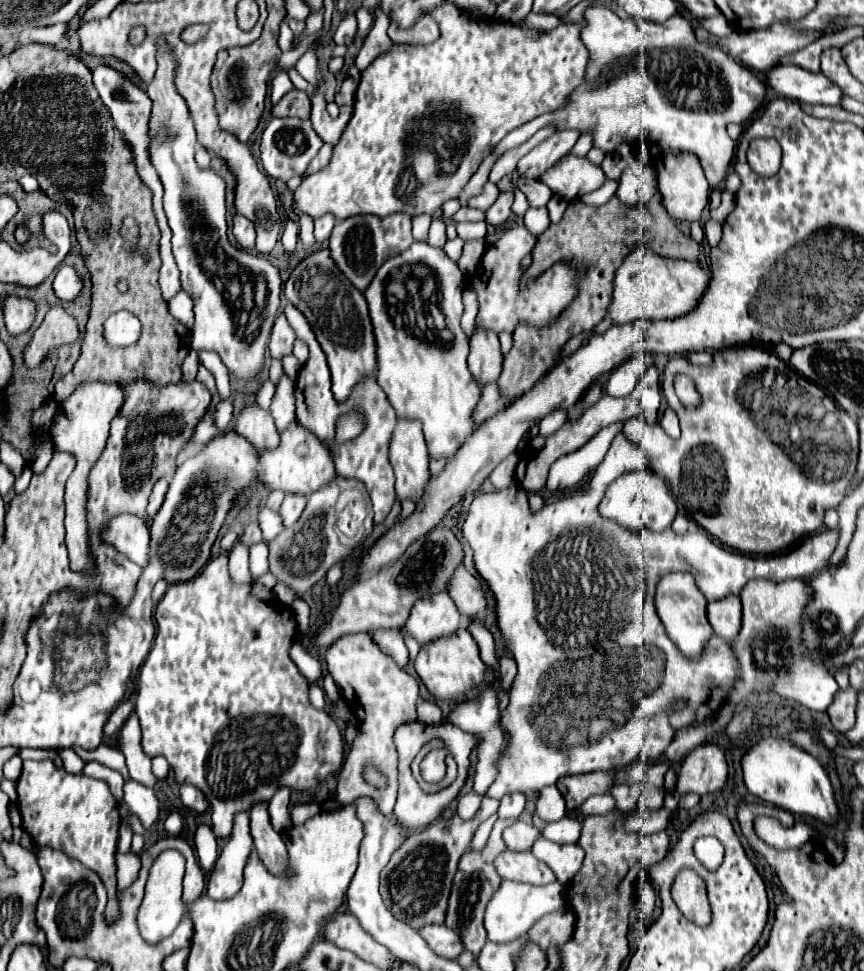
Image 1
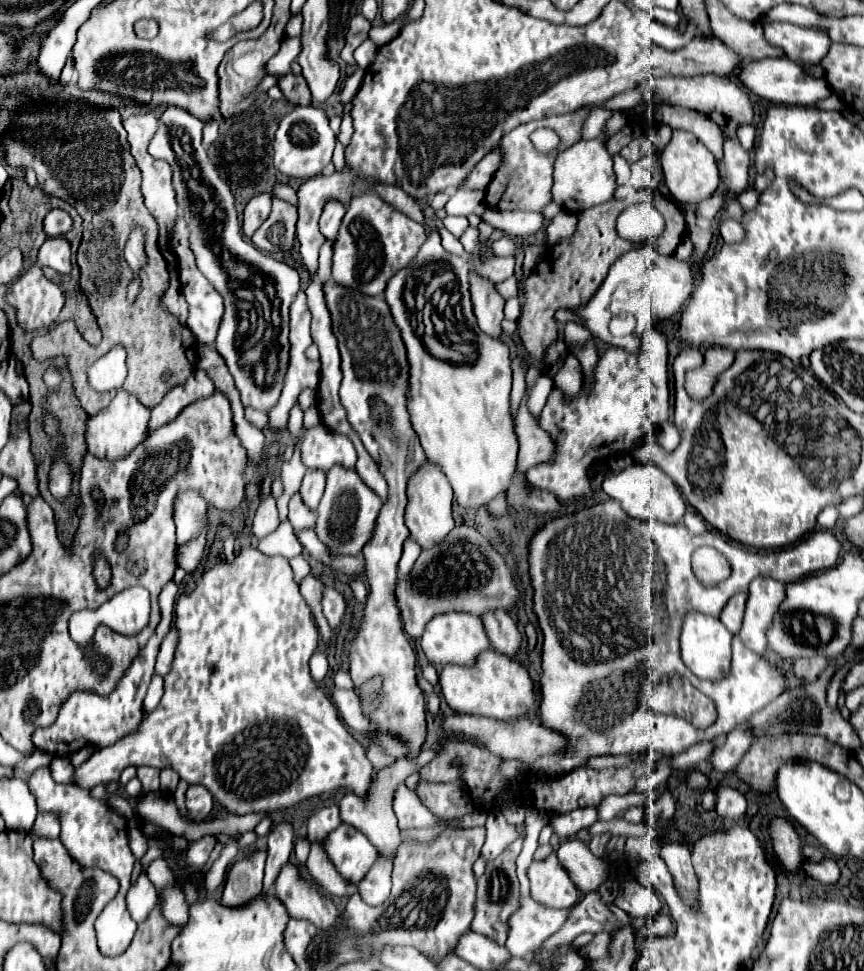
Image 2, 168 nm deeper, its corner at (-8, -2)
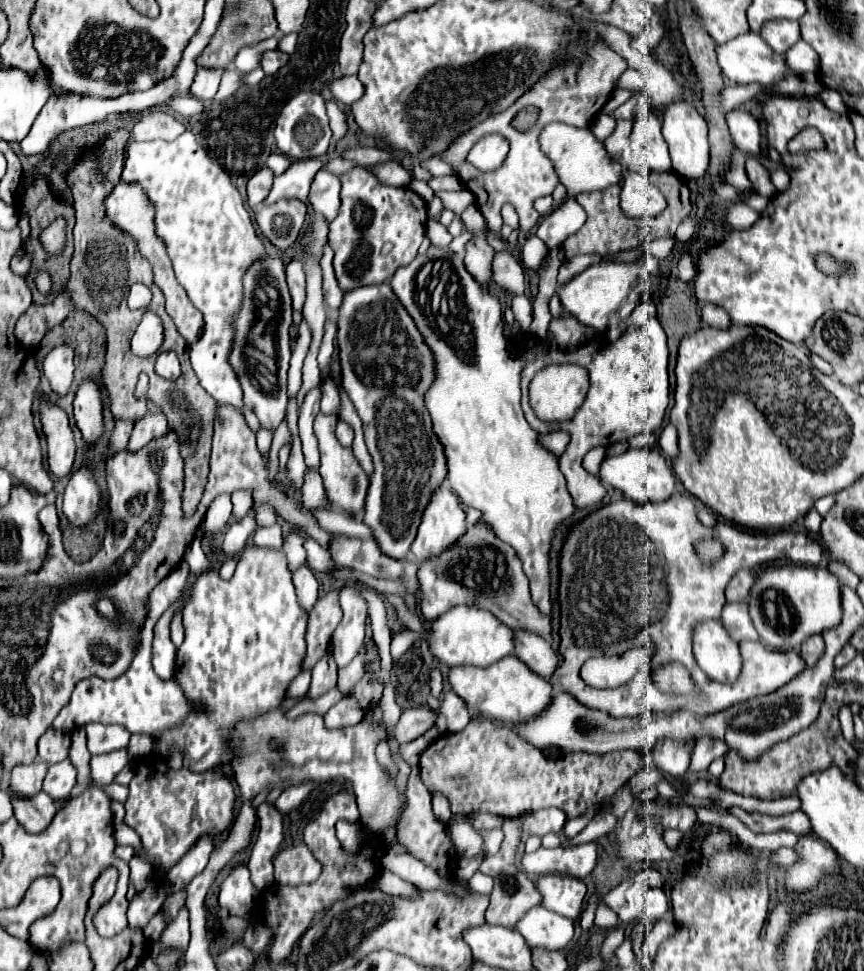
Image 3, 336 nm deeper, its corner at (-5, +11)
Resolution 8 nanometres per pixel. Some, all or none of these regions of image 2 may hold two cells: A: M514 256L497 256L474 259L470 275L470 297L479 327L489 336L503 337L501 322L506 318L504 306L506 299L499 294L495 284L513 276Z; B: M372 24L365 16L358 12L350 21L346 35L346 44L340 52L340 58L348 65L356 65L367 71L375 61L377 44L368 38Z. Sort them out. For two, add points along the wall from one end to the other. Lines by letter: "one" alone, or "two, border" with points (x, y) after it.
A: two, border (471, 268), (483, 276), (495, 283)
B: two, border (367, 38), (353, 51), (356, 64)

